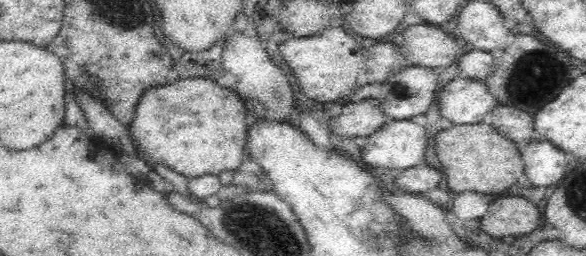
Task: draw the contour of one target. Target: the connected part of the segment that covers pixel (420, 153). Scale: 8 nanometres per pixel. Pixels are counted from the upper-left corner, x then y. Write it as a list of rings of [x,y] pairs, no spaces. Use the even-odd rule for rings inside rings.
[[[410,119],[389,120],[375,130],[365,140],[364,147],[361,148],[360,158],[378,170],[388,172],[392,168],[407,169],[421,166],[424,162],[424,152],[427,147],[426,126],[422,127]]]

